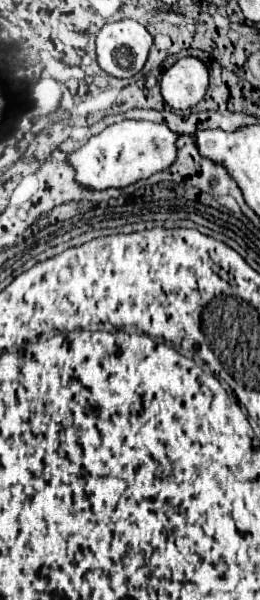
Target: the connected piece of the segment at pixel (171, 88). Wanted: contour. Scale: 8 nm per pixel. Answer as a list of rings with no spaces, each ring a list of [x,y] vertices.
[[[185,57],[169,67],[161,79],[161,95],[173,109],[191,109],[207,91],[209,73],[201,59]]]

